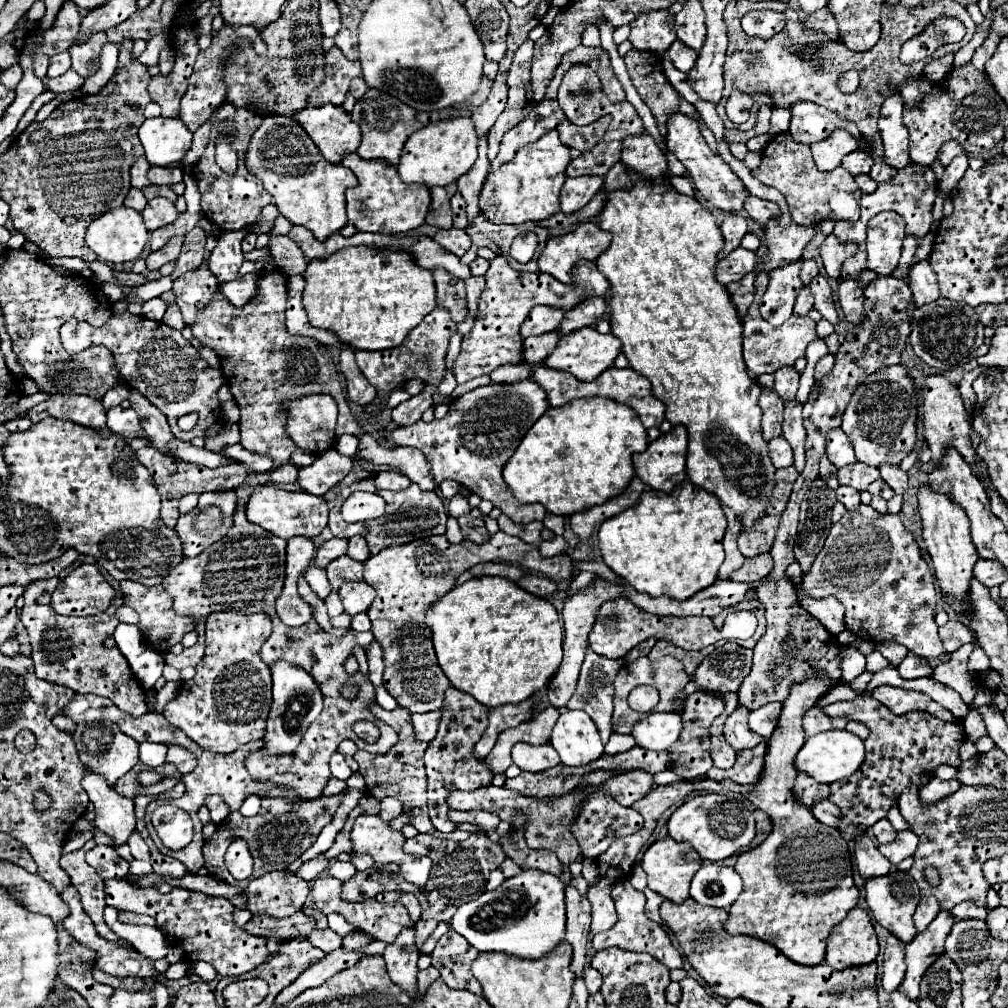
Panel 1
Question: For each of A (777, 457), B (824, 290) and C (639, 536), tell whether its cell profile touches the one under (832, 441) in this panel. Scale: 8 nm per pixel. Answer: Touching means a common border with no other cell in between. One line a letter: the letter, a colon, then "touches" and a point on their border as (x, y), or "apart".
A: apart
B: apart
C: apart

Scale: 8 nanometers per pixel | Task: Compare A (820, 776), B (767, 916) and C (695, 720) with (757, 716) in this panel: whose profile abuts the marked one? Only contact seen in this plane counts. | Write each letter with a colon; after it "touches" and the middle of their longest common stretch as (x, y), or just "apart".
A: apart
B: touches (777, 722)
C: apart

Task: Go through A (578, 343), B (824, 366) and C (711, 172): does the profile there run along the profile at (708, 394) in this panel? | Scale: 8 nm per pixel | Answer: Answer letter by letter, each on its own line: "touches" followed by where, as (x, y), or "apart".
A: touches (619, 339)
B: apart
C: touches (702, 201)

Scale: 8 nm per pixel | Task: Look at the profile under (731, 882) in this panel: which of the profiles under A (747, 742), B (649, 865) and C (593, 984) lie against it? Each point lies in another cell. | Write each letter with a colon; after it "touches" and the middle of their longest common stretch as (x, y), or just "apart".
A: apart
B: touches (692, 879)
C: apart

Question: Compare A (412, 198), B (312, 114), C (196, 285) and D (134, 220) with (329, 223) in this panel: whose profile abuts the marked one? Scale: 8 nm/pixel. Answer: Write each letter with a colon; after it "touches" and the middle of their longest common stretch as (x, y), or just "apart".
A: touches (349, 188)
B: touches (312, 141)
C: apart
D: apart

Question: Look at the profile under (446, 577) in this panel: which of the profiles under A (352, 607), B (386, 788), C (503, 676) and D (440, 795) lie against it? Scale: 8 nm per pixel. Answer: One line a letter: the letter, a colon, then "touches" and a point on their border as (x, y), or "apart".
A: touches (374, 590)
B: touches (405, 708)
C: touches (431, 638)
D: touches (445, 697)

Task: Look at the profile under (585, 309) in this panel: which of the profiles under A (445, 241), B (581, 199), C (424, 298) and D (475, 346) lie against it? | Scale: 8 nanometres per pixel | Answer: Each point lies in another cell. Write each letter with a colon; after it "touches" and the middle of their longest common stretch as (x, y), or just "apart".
A: apart
B: apart
C: apart
D: touches (577, 306)

